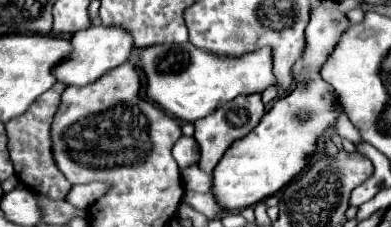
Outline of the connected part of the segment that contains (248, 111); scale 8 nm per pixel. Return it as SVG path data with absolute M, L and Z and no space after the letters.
M253 93L253 95L239 95L235 97L233 101L221 105L215 113L195 121L195 139L199 143L199 151L201 151L201 159L199 159L199 167L205 171L205 173L211 173L213 167L217 165L217 161L221 159L221 155L225 153L225 149L239 137L247 135L257 123L259 119L263 117L265 113L265 105L261 101L261 95L259 93Z

